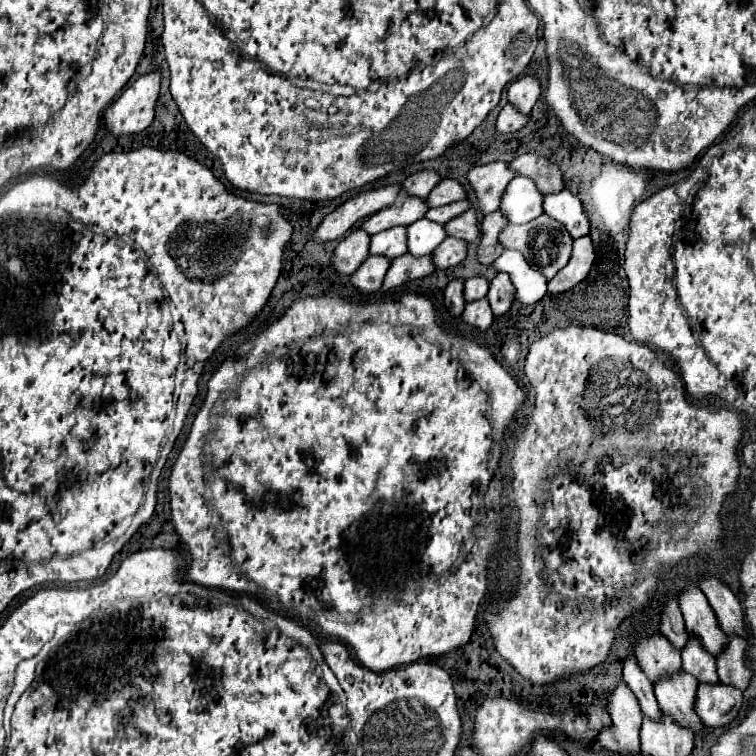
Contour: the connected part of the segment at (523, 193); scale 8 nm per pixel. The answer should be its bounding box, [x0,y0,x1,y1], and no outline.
[499,176,543,224]

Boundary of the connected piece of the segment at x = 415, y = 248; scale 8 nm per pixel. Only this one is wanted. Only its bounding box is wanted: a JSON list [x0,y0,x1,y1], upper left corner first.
[407,218,445,256]

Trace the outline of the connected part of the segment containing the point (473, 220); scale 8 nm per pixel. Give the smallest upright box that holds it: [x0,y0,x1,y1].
[445,208,479,242]

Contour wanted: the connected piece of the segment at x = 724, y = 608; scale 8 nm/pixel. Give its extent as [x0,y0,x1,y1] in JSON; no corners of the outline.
[701,576,749,638]

